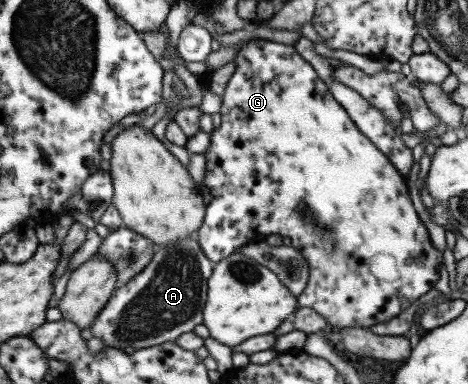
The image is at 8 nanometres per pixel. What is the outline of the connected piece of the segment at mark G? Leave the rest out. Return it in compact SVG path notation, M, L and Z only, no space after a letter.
M256 39L243 47L239 54L234 57L236 70L232 78L228 81L223 94L223 104L220 114L222 115L222 124L219 128L214 128L210 132L210 148L204 154L206 158L206 174L203 184L199 186L201 190L208 188L212 202L206 206L202 226L196 232L196 237L204 252L210 261L218 261L230 257L233 253L240 250L241 247L253 242L258 238L258 234L269 236L270 234L279 234L288 236L292 247L296 248L310 265L310 278L302 294L297 296L299 307L308 307L320 313L326 318L331 329L340 329L342 327L370 327L380 322L388 322L390 319L398 316L402 310L408 308L422 294L426 294L434 288L440 278L438 266L443 260L443 253L434 248L430 240L428 229L424 222L420 220L412 199L410 199L409 188L406 183L406 177L402 176L398 169L390 162L390 159L356 126L350 119L348 112L333 98L327 85L322 82L314 66L306 62L300 54L293 48L284 44L278 44L268 40Z

